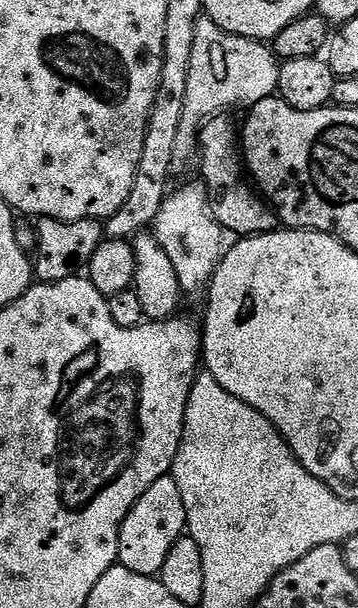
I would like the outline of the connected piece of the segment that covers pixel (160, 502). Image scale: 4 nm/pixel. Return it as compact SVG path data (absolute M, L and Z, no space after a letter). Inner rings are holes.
M170 476L162 480L154 480L150 488L134 504L132 511L126 516L126 520L120 529L120 557L119 565L130 568L130 572L139 574L159 575L162 564L166 564L166 556L170 556L170 548L179 538L185 537L186 527L186 504L182 504L182 492L178 492L178 484Z

